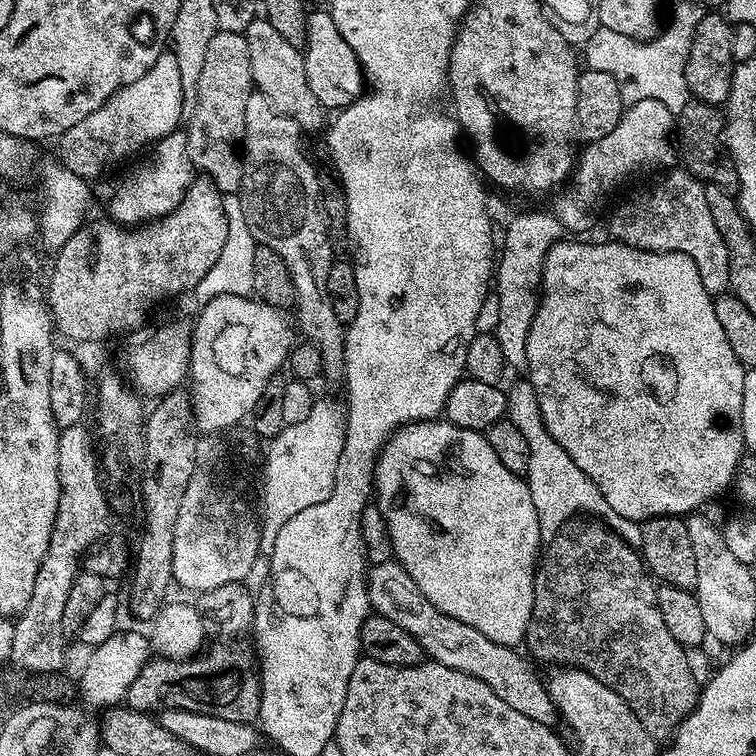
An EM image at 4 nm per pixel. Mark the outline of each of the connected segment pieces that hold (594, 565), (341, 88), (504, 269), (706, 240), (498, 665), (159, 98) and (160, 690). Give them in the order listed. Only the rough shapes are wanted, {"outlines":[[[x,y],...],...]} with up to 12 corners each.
{"outlines":[[[553,537],[526,645],[614,689],[664,742],[701,685],[637,549]],[[309,11],[306,82],[325,110],[366,92],[364,70],[331,12]],[[550,212],[504,232],[494,268],[494,335],[526,365],[544,259],[565,232]],[[672,170],[613,210],[609,237],[686,254],[704,289],[723,293],[726,242],[706,187]],[[395,559],[373,565],[369,607],[431,663],[486,682],[557,723],[547,683],[516,653],[442,614]],[[176,53],[60,135],[59,163],[93,178],[177,131]],[[232,642],[187,659],[152,658],[127,707],[201,711],[247,724],[260,714],[253,653]]]}

